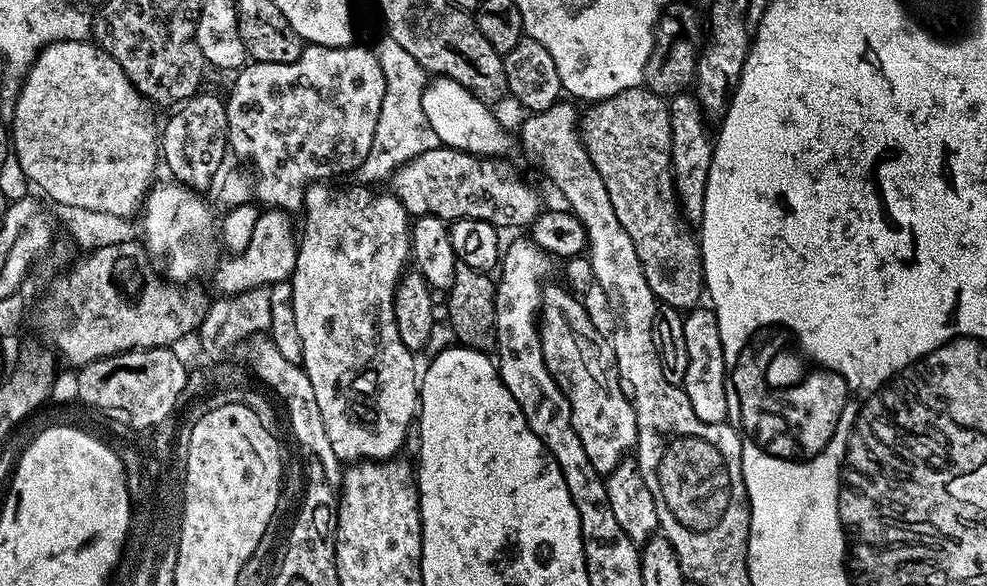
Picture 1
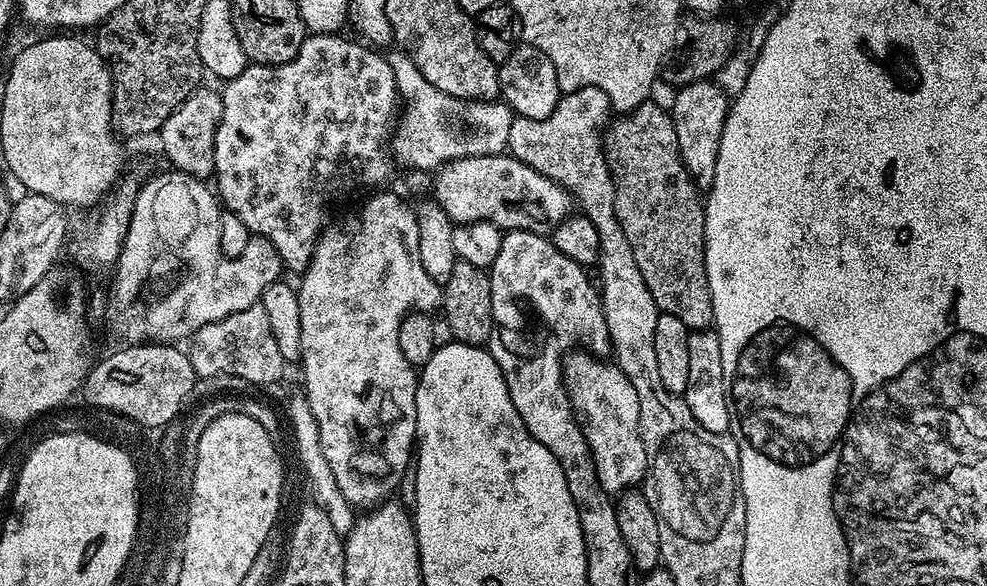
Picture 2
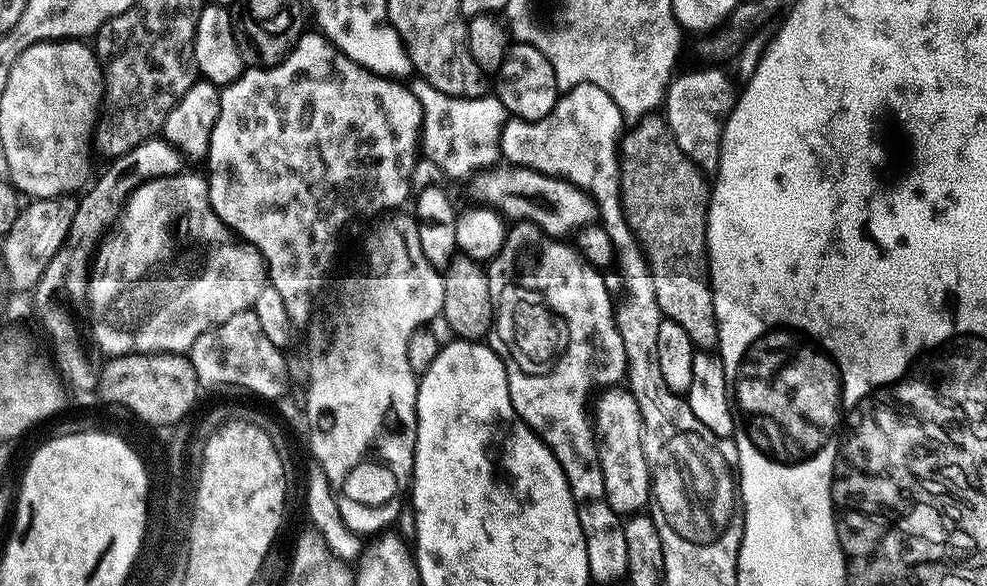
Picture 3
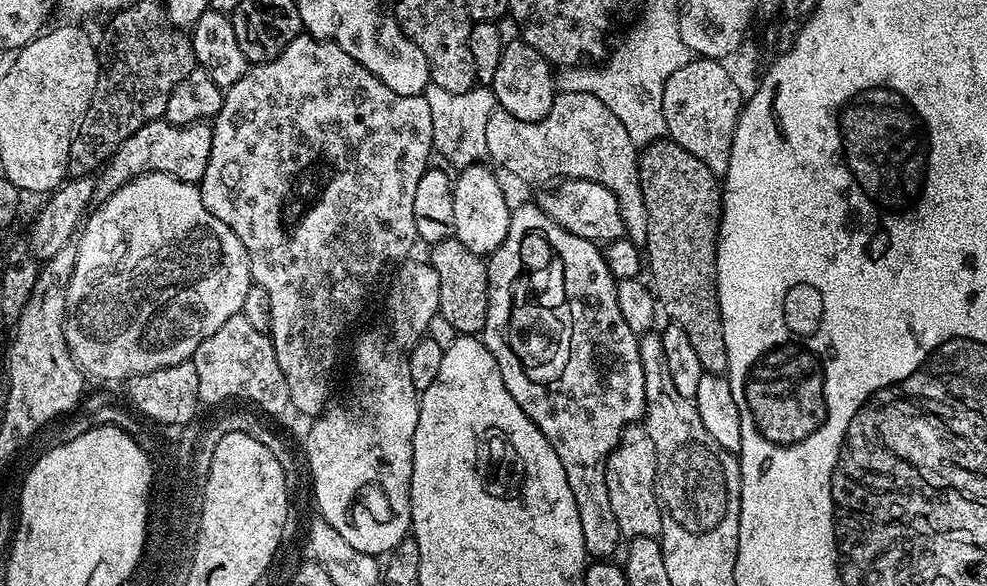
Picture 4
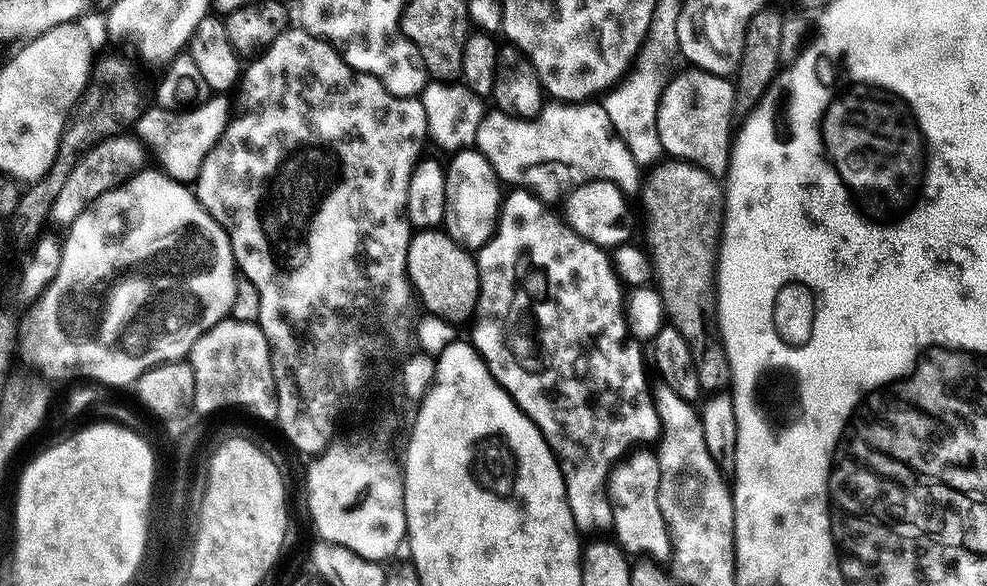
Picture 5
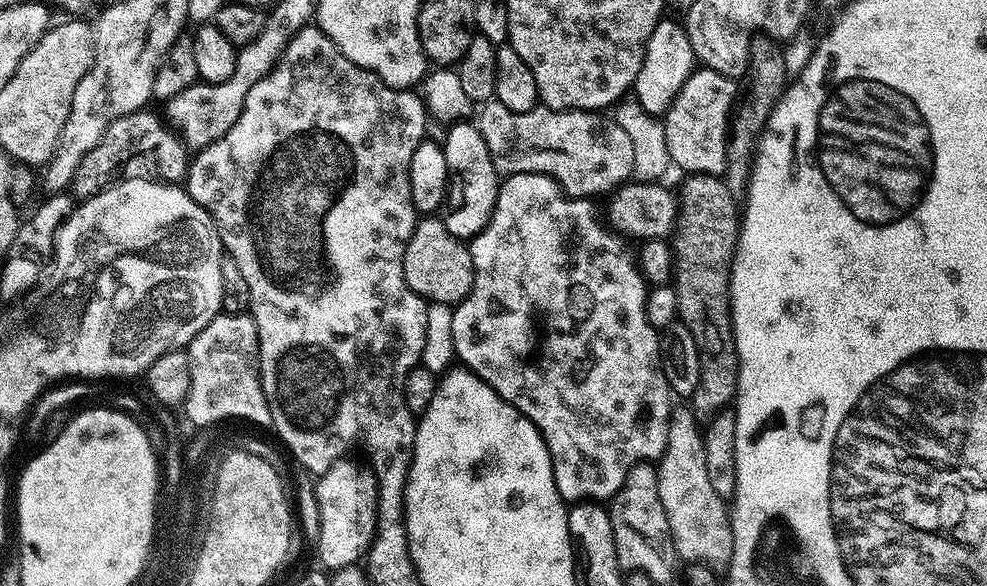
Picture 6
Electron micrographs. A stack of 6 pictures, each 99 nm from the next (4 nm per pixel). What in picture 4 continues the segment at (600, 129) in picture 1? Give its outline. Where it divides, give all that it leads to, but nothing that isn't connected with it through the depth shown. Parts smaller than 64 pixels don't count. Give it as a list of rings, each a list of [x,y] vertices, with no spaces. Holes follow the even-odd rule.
[[[661,138],[655,140],[653,144],[643,145],[638,156],[640,162],[640,181],[642,182],[642,198],[646,198],[646,214],[648,215],[648,242],[646,245],[646,268],[652,271],[651,287],[654,289],[655,299],[660,300],[660,308],[668,315],[667,319],[671,323],[682,326],[686,330],[686,338],[690,341],[690,346],[694,350],[694,355],[698,357],[698,362],[702,362],[705,373],[713,376],[722,376],[728,370],[728,351],[726,350],[726,338],[724,337],[724,327],[722,326],[722,314],[720,313],[720,295],[716,289],[716,244],[720,240],[720,209],[722,207],[722,184],[721,181],[694,154],[682,150],[671,138]]]

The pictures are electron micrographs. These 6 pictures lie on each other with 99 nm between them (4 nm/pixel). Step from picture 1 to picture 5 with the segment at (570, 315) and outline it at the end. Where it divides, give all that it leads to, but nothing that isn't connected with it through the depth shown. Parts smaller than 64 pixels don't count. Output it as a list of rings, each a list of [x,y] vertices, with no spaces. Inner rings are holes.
[[[632,450],[608,473],[606,493],[612,504],[611,531],[616,532],[615,543],[619,544],[625,553],[640,552],[636,554],[664,562],[672,555],[672,540],[668,537],[668,527],[658,506],[659,481],[660,463],[656,452]]]

